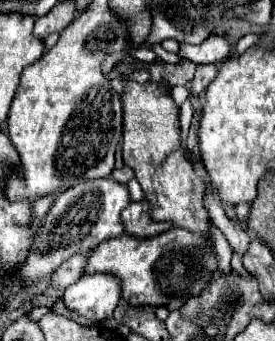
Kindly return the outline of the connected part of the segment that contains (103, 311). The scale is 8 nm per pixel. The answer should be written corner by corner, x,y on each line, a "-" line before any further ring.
82,275
78,283
64,291
64,303
70,311
76,311
92,321
104,321
112,317
122,291
114,275

